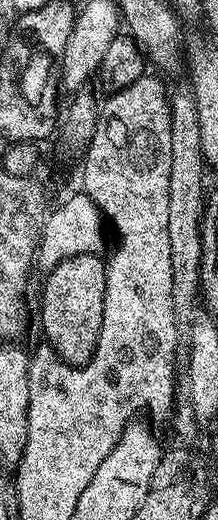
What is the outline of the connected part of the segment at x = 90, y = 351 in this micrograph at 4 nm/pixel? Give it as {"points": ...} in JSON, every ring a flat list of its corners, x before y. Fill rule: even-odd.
{"points":[[83,253,62,259,53,269,47,270,44,290,40,293,40,325,44,328,43,340,51,345,55,356,68,365,84,365,94,355,98,335,102,327,102,303,104,302,105,262,95,253]]}

